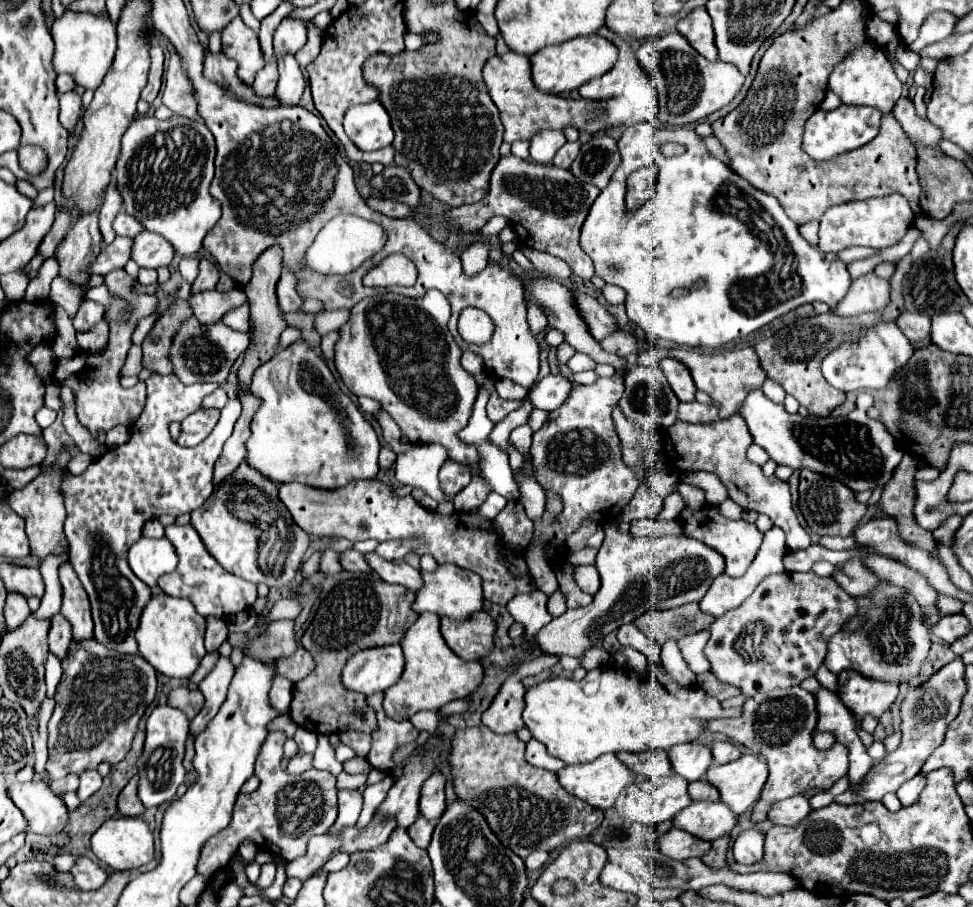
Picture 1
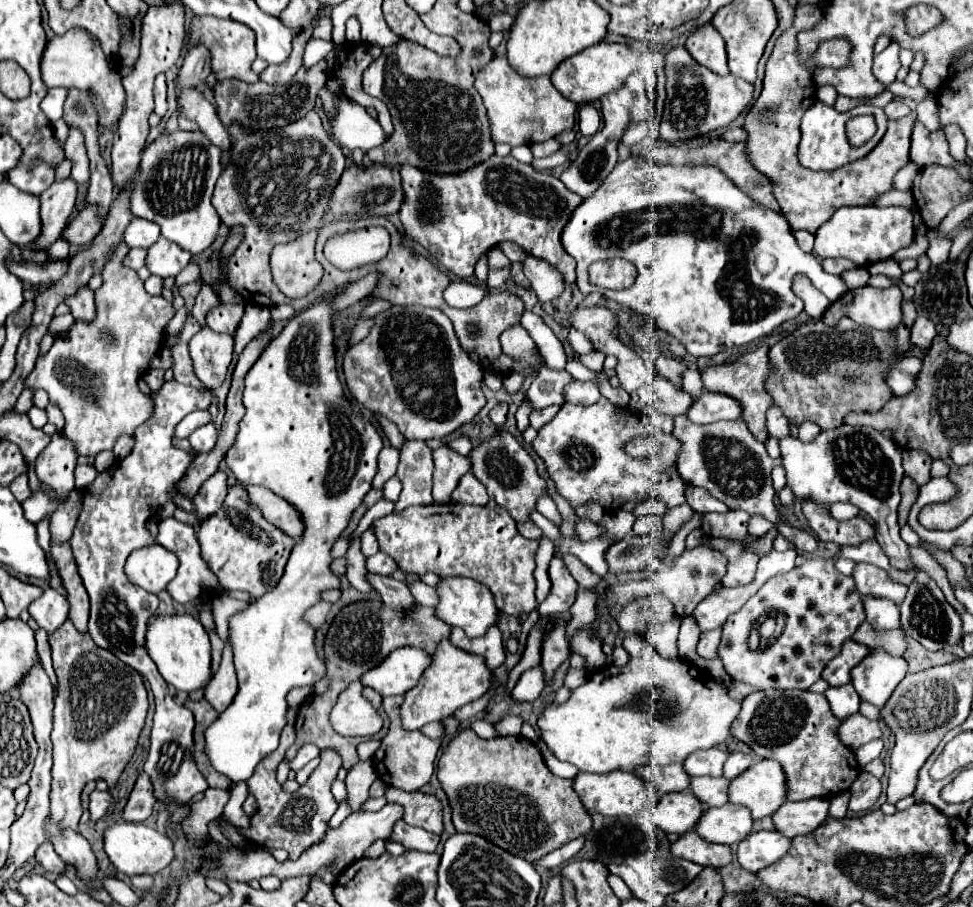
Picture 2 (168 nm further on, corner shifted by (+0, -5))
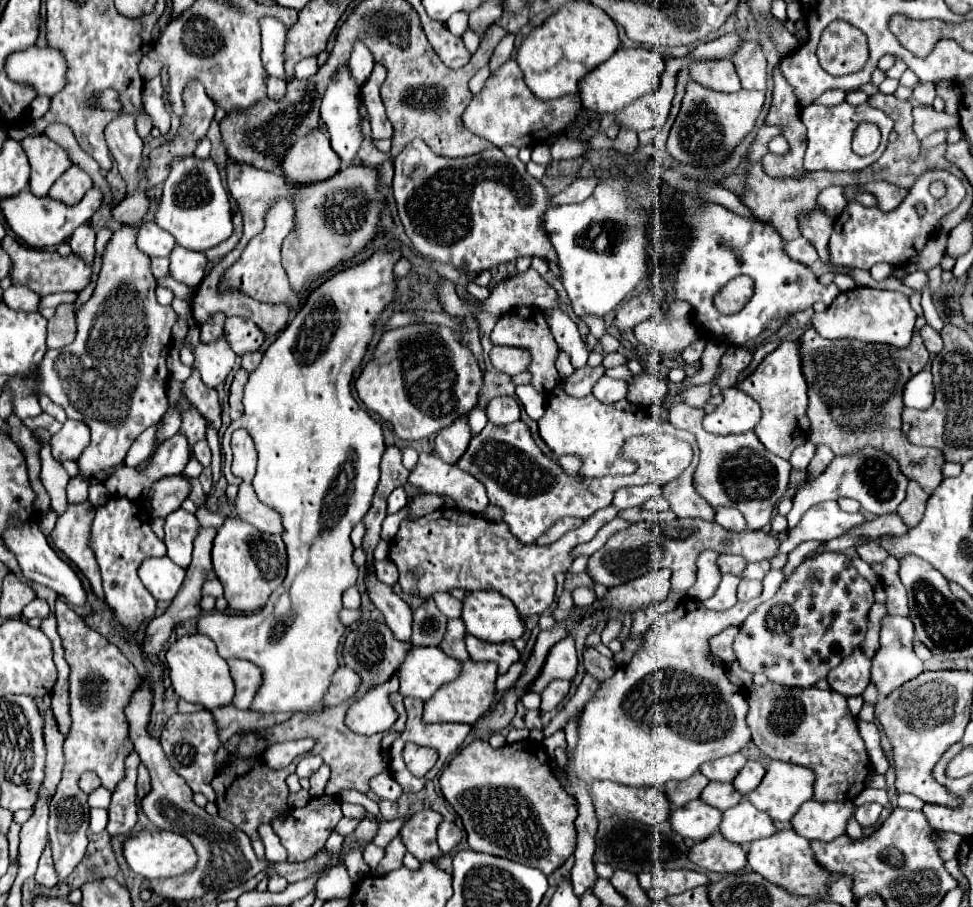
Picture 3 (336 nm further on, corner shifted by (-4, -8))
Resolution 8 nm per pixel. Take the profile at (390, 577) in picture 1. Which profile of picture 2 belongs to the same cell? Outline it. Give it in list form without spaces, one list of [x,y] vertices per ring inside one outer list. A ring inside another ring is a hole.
[[[421,580],[409,584],[409,590],[411,590],[411,594],[415,596],[415,600],[417,600],[419,604],[423,604],[423,606],[433,606],[433,608],[435,608],[435,606],[439,604],[437,590],[431,588],[431,586],[427,586],[427,584],[423,584]]]

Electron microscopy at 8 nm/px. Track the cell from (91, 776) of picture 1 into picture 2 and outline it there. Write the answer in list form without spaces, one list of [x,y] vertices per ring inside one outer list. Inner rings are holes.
[[[93,790],[91,796],[89,796],[89,810],[91,810],[91,820],[101,820],[109,806],[113,804],[113,796],[111,792],[99,792],[99,790]]]

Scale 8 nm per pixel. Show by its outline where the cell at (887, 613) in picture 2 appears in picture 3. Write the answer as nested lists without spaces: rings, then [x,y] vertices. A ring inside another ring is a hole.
[[[885,615],[881,619],[881,647],[873,657],[871,667],[871,683],[877,687],[877,691],[887,697],[893,689],[901,687],[905,681],[909,681],[913,675],[919,675],[925,671],[923,661],[913,653],[913,623],[909,617],[899,615]]]

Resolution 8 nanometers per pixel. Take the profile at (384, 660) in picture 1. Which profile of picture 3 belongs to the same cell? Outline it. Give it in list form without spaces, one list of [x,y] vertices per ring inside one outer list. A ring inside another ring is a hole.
[[[413,647],[397,669],[399,693],[403,697],[417,697],[417,699],[427,701],[443,683],[455,679],[455,675],[459,675],[459,671],[461,671],[461,663],[451,659],[443,651],[439,651],[439,647]]]

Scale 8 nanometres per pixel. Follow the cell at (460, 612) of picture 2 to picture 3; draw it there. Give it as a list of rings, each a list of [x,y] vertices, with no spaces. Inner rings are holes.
[[[499,591],[467,593],[463,599],[461,619],[467,627],[467,633],[489,643],[515,641],[525,631],[525,625],[519,613],[515,613],[513,603],[499,595]]]

